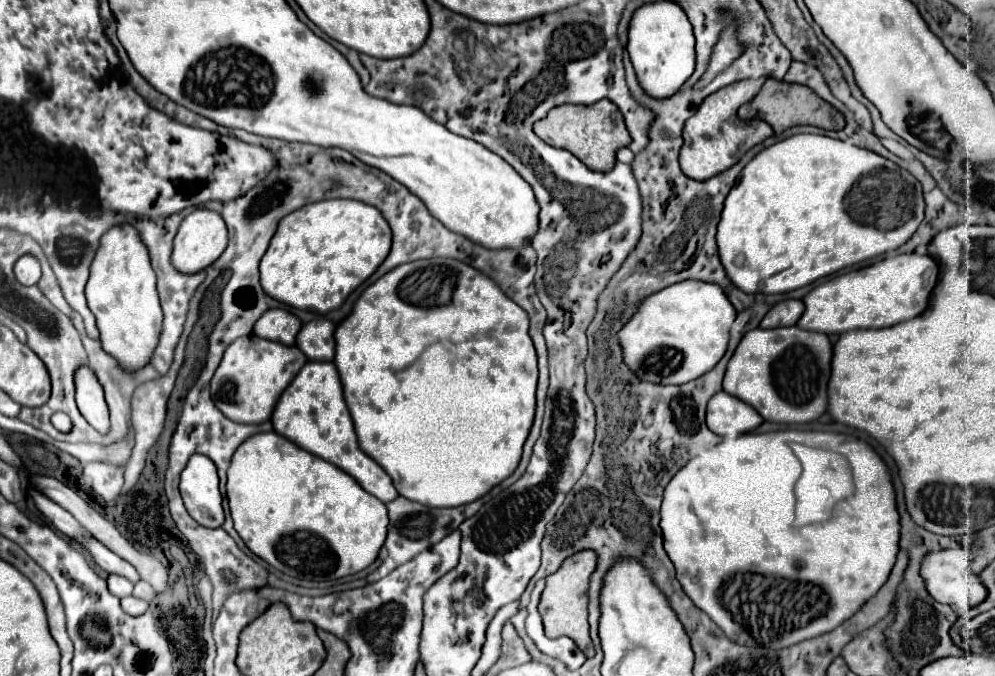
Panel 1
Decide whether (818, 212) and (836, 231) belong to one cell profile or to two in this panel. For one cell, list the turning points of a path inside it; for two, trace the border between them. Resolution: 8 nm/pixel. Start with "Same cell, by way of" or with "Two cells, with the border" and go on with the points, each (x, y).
Same cell, by way of (844, 220)

